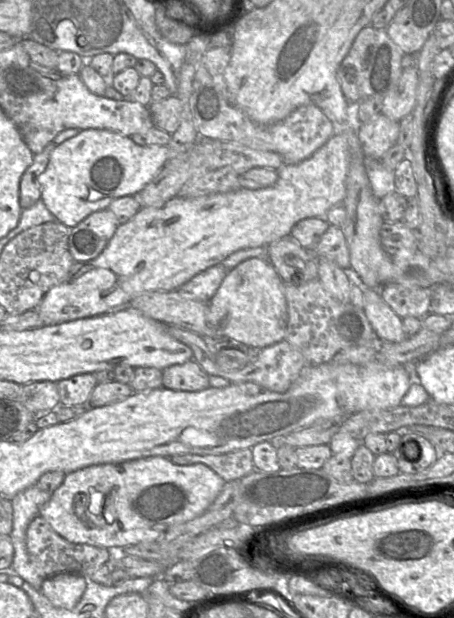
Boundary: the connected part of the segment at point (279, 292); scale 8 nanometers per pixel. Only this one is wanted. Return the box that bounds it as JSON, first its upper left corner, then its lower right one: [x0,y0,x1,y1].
[207,258,288,350]

